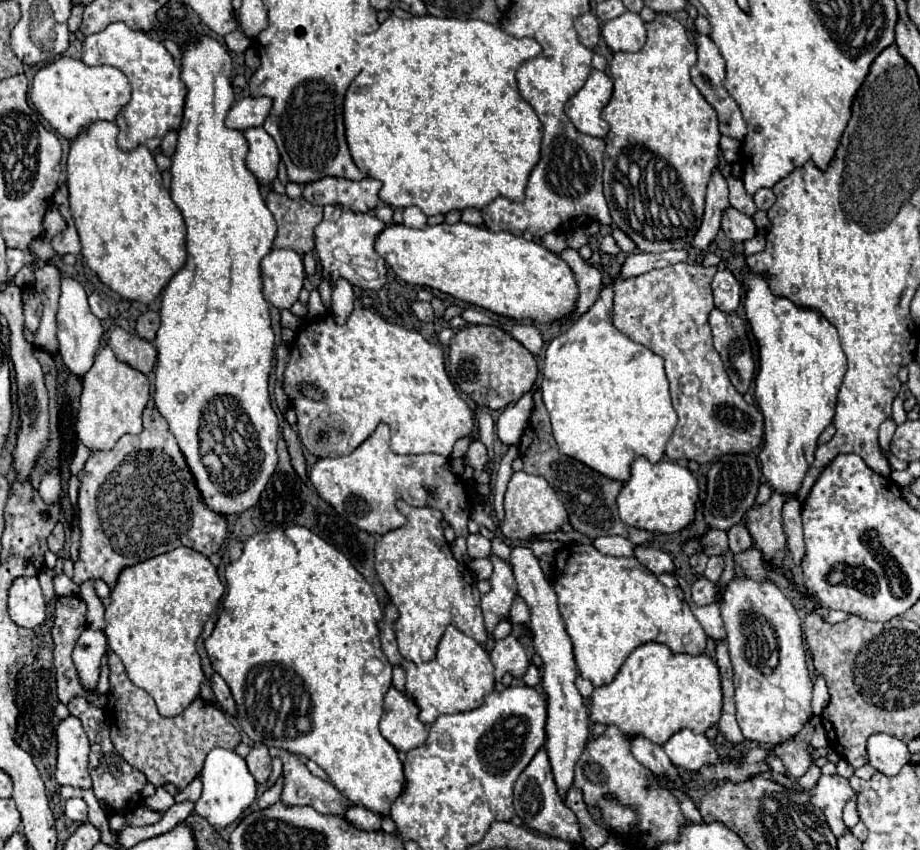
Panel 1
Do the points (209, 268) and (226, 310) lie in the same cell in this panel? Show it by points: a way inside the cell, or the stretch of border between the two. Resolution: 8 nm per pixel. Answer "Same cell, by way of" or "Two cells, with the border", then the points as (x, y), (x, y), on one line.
Same cell, by way of (220, 295)

